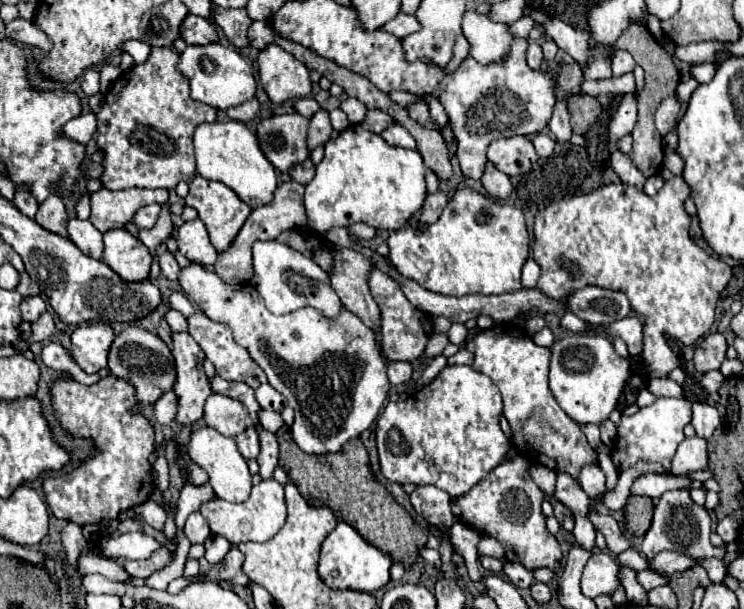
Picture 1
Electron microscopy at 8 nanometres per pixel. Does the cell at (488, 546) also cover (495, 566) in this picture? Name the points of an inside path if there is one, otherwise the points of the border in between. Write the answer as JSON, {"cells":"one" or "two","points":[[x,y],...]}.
{"cells":"two","points":[[477,556],[491,556],[491,558],[500,558],[503,562],[505,562]]}

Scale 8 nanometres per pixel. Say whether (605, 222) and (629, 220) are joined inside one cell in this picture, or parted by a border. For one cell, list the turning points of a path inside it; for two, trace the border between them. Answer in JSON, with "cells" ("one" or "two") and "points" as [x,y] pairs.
{"cells":"one","points":[[617,223]]}

